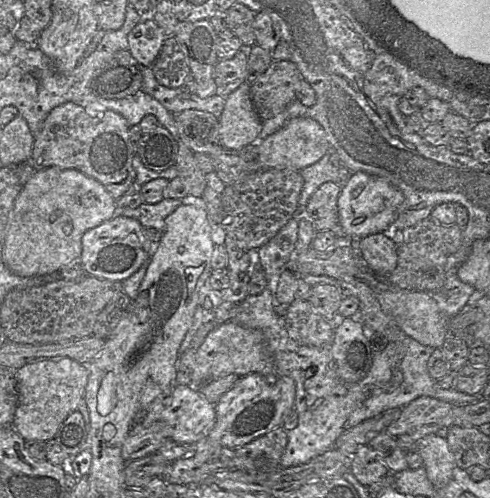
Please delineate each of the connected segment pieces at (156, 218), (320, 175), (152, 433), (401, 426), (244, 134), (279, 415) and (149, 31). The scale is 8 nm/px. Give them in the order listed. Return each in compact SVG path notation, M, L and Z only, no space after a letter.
M188 195L182 199L166 199L156 204L144 203L138 208L130 207L116 208L116 215L136 219L144 228L155 228L163 233L166 218L182 204L194 204L204 206L206 201L203 198Z
M330 147L323 158L318 162L299 171L304 181L298 206L294 213L294 216L298 217L299 220L305 217L307 203L314 192L324 183L336 182L339 169L331 163L329 153L331 149L333 148Z
M152 423L149 427L134 424L122 446L122 457L126 463L158 452L167 441L161 434L162 424Z
M421 396L401 409L399 418L385 432L391 437L410 435L418 441L423 437L444 433L452 425L454 404Z
M243 83L227 98L219 118L219 139L225 149L239 150L258 142L262 121L251 99L250 83Z
M256 373L240 377L234 386L215 404L216 421L208 437L219 442L223 448L230 450L235 450L250 443L281 426L287 413L294 409L295 395L295 381L288 376L278 376L274 384L269 384L262 375Z
M145 19L128 34L128 50L139 66L152 67L166 38L153 19Z

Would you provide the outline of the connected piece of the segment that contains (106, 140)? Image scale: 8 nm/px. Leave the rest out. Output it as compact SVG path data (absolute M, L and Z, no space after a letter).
M73 102L52 109L41 129L34 134L31 164L36 171L48 167L78 170L100 182L117 200L135 183L130 126L119 113L91 110L99 115L92 116L84 107Z

